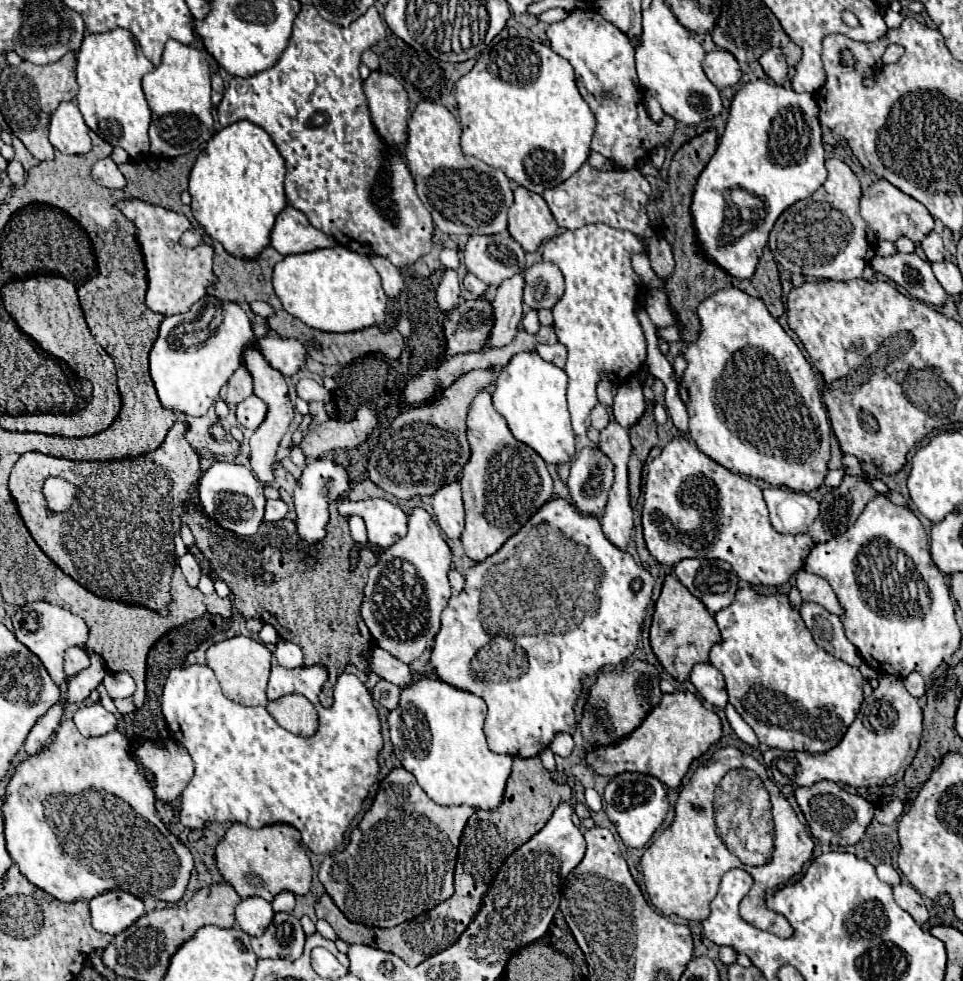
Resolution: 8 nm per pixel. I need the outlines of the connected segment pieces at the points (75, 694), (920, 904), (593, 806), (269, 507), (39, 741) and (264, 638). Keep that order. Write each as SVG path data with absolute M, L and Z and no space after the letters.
M87 653L87 655L91 659L89 669L77 673L75 677L67 677L67 681L69 681L67 699L71 703L81 703L81 701L87 699L89 693L99 685L99 681L103 681L103 677L107 673L101 655L97 655L97 653Z
M901 883L901 885L893 887L893 895L895 895L897 905L901 909L905 909L919 925L923 925L929 919L929 911L927 911L923 895L917 893L909 883Z
M587 788L584 793L585 804L594 812L602 809L602 797L593 788Z
M275 499L275 501L267 501L265 503L265 521L279 521L287 515L289 507L281 501L281 499Z
M57 703L35 723L35 727L31 729L29 737L25 739L25 747L23 747L25 753L35 755L35 753L39 753L47 745L47 741L53 737L55 729L59 727L61 713L63 713L63 707L61 707L61 703Z
M263 625L263 629L259 631L259 639L265 645L275 645L279 641L279 635L277 635L277 631L275 631L273 625Z

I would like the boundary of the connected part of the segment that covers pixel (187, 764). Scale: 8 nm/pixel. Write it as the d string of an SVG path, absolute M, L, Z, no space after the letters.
M171 739L165 747L159 747L155 741L143 741L133 749L133 759L155 775L155 795L163 801L179 797L193 777L193 761L189 753Z

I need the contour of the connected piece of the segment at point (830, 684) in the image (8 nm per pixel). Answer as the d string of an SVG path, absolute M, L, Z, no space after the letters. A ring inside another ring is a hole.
M745 587L737 591L735 601L727 609L715 615L715 621L719 625L723 643L711 649L709 661L723 673L729 703L753 727L759 741L767 747L809 753L827 753L837 747L849 725L855 721L863 703L865 679L859 669L835 659L833 655L825 653L821 647L815 645L799 611L791 609L787 595L759 595L753 587ZM795 719L801 719L801 727L779 727L793 725Z

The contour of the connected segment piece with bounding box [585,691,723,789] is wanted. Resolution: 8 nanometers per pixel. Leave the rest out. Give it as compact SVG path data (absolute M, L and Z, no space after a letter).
M675 691L663 695L659 707L655 707L627 739L619 745L599 747L589 745L585 755L587 767L603 777L615 777L625 771L637 771L645 775L653 775L663 781L667 787L679 787L685 777L689 765L701 757L711 745L721 739L721 719L715 711L707 709L703 701L689 691Z

